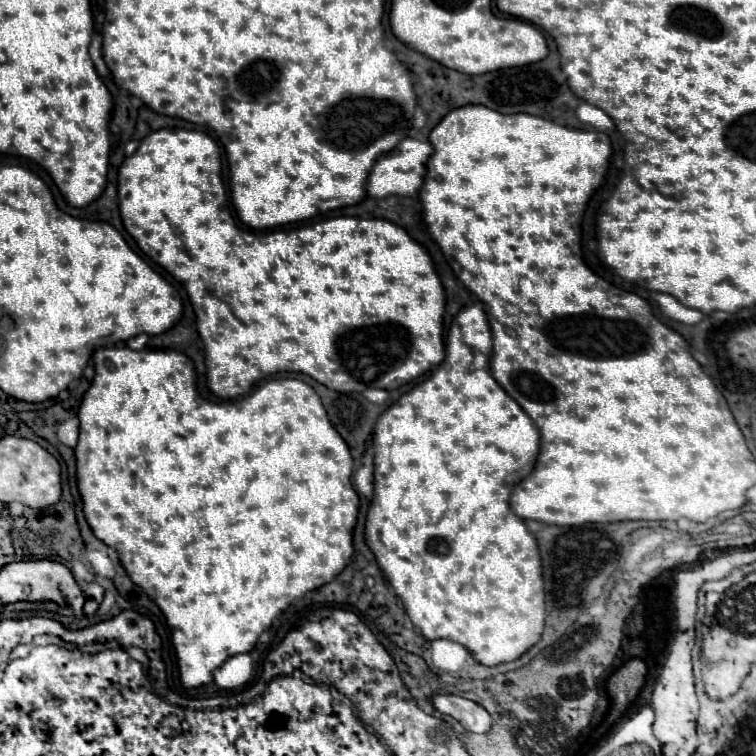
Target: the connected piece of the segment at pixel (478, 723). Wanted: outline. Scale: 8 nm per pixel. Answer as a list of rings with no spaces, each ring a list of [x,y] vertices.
[[[435,695],[433,707],[443,715],[451,715],[471,733],[485,733],[491,727],[491,715],[477,703],[457,695]]]

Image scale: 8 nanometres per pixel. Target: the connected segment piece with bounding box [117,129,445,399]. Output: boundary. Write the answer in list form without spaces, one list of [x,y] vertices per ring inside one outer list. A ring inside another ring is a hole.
[[[159,129],[151,135],[147,135],[139,149],[123,161],[119,167],[117,175],[117,197],[119,197],[119,211],[123,225],[127,233],[135,239],[139,249],[157,265],[161,265],[165,271],[169,271],[187,291],[195,317],[197,317],[197,333],[203,339],[205,345],[205,365],[207,365],[207,385],[213,395],[219,395],[223,399],[235,399],[239,395],[245,395],[249,391],[249,385],[253,385],[257,379],[281,373],[281,371],[295,371],[295,373],[305,373],[313,377],[317,383],[339,391],[339,393],[361,393],[365,389],[393,389],[403,383],[409,383],[423,373],[427,373],[431,367],[439,365],[445,357],[445,347],[443,347],[443,325],[441,317],[445,311],[445,295],[439,277],[433,271],[431,257],[427,251],[417,245],[401,227],[393,225],[391,221],[385,219],[357,219],[357,217],[335,217],[335,219],[325,219],[317,223],[307,223],[293,227],[289,231],[273,231],[267,235],[253,235],[249,231],[237,229],[237,221],[233,219],[231,211],[225,209],[227,197],[225,197],[225,187],[221,181],[221,159],[219,159],[219,149],[215,141],[203,133],[203,131],[187,131],[187,129]],[[225,285],[225,299],[215,297],[213,289]]]

